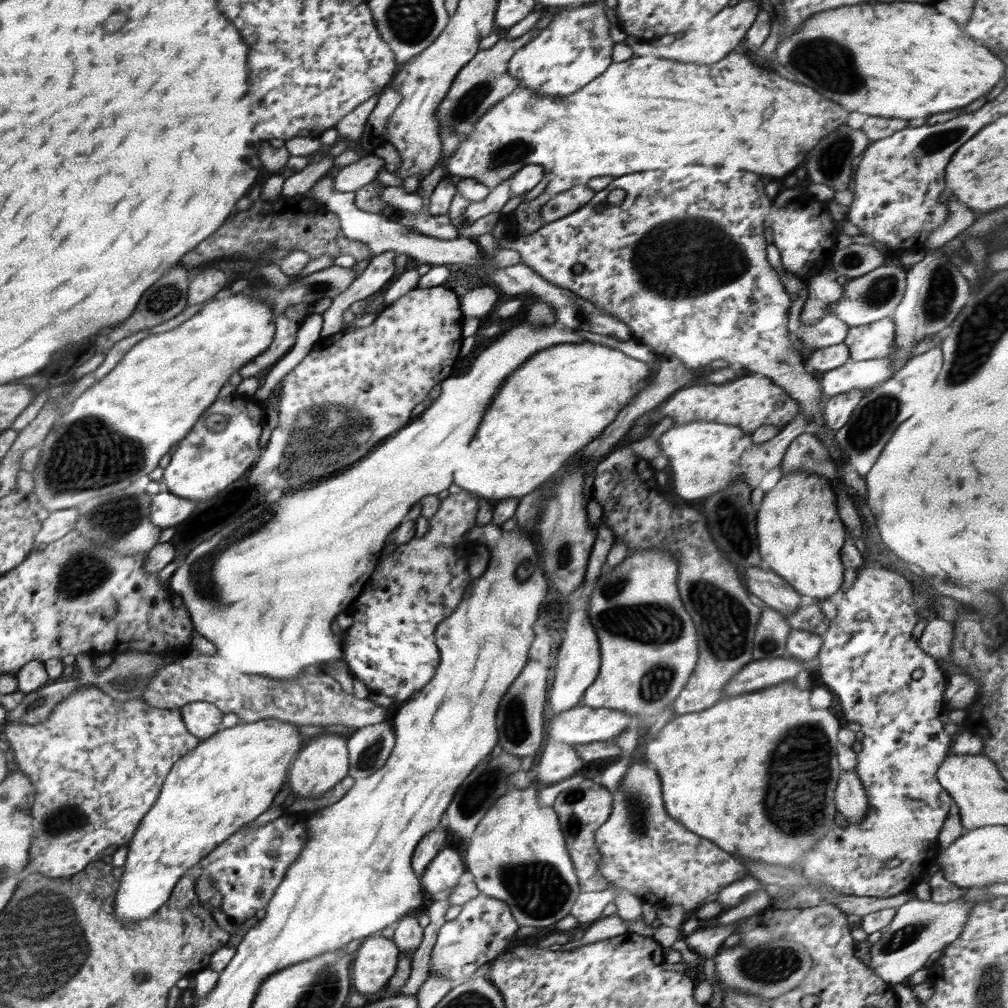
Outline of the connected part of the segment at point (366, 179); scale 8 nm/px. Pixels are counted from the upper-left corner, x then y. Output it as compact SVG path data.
M370 154L367 158L358 159L348 164L336 174L332 188L338 192L355 192L358 188L376 180L378 171L384 169L387 162Z

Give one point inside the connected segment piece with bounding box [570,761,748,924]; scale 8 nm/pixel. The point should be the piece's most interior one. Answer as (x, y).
(642, 848)

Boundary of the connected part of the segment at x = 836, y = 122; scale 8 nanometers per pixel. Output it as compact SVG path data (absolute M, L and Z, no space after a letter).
M732 50L724 60L712 64L712 66L684 66L684 64L678 64L678 62L670 62L670 60L664 60L664 58L654 58L654 56L633 56L630 60L624 62L614 62L610 64L610 68L603 72L597 78L594 78L588 86L582 86L578 92L568 94L568 96L550 95L548 93L540 93L531 90L530 88L518 88L515 89L508 96L504 97L498 103L494 103L494 106L490 107L476 125L474 129L470 131L470 135L466 139L462 140L457 146L457 149L447 158L446 175L447 176L460 176L460 178L474 178L478 182L482 182L488 186L488 188L496 188L500 182L508 180L511 176L514 176L522 168L522 166L528 166L528 164L538 164L544 168L544 179L576 179L586 178L586 180L578 180L579 182L587 182L594 176L624 176L624 174L630 174L630 172L640 172L640 170L662 170L662 168L670 168L670 166L688 166L688 164L706 164L706 166L720 166L724 164L726 160L730 160L732 156L732 170L750 170L750 172L756 172L756 174L772 174L772 176L784 176L788 174L790 170L794 170L800 162L806 160L806 154L810 152L810 148L814 148L814 144L830 134L830 130L838 128L840 124L846 122L846 116L848 116L848 110L826 100L824 96L820 96L818 92L814 92L812 88L806 88L802 84L794 84L794 82L788 82L786 78L778 76L778 74L772 74L772 72L764 72L762 70L762 76L760 76L760 68L752 64L752 60L738 52Z

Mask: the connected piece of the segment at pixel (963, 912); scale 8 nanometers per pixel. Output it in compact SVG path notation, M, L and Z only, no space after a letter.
M966 892L964 896L948 903L921 902L916 896L906 902L903 906L897 908L896 915L888 928L884 928L882 938L876 942L875 946L870 946L870 964L868 969L879 977L883 982L890 985L902 983L907 977L910 978L916 971L921 970L925 965L928 957L934 953L934 950L944 950L962 933L963 926L967 922L970 910L977 903L976 900L970 900L966 896L972 896L970 892Z

